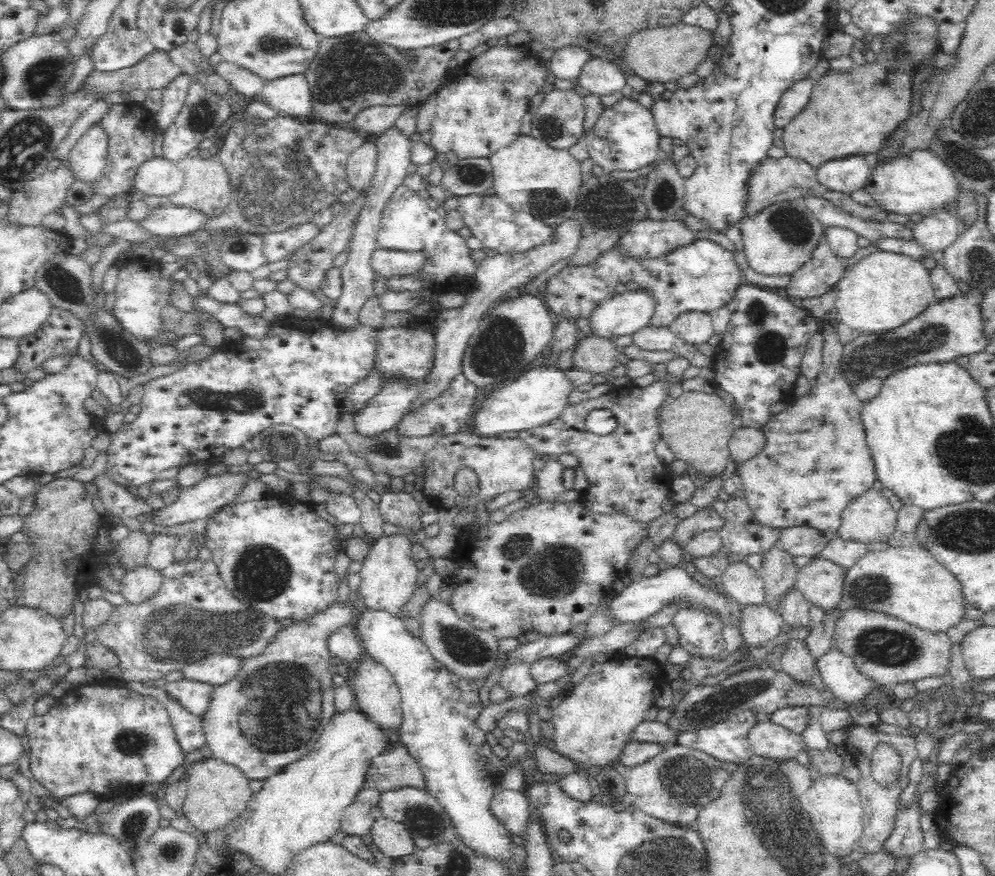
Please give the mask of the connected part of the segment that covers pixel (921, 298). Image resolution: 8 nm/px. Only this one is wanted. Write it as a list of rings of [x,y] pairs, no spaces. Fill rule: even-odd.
[[[872,252],[861,258],[858,264],[854,264],[846,272],[835,291],[834,310],[839,320],[836,334],[842,346],[852,343],[859,336],[882,334],[898,328],[923,313],[928,305],[935,301],[935,292],[928,268],[924,267],[918,259],[890,252]]]

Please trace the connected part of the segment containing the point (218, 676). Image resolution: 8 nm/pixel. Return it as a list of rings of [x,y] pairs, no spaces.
[[[226,653],[213,654],[199,661],[189,662],[180,672],[184,676],[183,680],[209,684],[214,688],[235,678],[234,674],[240,668],[238,660],[238,657]]]

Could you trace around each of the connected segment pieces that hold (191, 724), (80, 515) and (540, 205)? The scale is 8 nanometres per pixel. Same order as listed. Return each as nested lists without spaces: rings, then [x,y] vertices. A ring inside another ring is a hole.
[[[163,699],[165,708],[170,713],[170,721],[180,747],[184,753],[190,753],[205,745],[202,718],[189,714],[176,701]]]
[[[54,479],[43,487],[37,487],[34,510],[23,517],[22,532],[26,534],[32,547],[32,564],[29,564],[15,578],[15,604],[21,607],[45,610],[58,619],[69,613],[74,598],[78,592],[85,593],[86,589],[100,580],[100,570],[112,570],[116,566],[123,566],[119,554],[116,552],[117,538],[111,536],[112,524],[94,511],[93,497],[84,488],[84,485],[74,479]]]
[[[520,133],[514,142],[487,157],[492,167],[496,197],[514,211],[530,214],[541,222],[556,226],[574,217],[579,188],[585,177],[580,171],[580,162],[569,150],[556,150],[531,134]]]

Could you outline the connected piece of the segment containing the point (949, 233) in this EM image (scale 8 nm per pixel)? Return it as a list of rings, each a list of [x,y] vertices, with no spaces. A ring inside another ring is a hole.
[[[939,209],[913,228],[914,239],[928,251],[944,251],[964,229],[958,229],[955,212]]]

